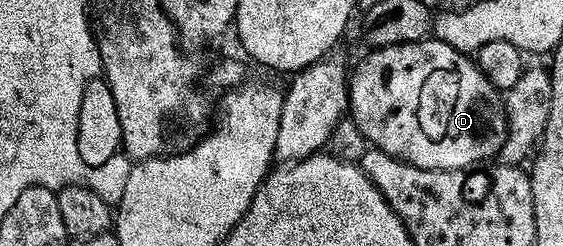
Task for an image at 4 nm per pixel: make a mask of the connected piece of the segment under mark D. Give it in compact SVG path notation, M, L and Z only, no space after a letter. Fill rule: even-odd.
M435 40L423 42L411 42L405 46L386 46L371 51L372 55L361 64L360 67L351 71L351 85L348 88L348 100L350 103L351 117L355 118L358 128L364 133L373 147L386 151L390 156L400 158L423 170L458 170L461 172L471 171L471 166L479 164L483 158L495 159L499 155L500 141L508 136L508 112L502 108L502 94L494 84L476 65L475 61L467 54L460 54L450 44L442 44Z

